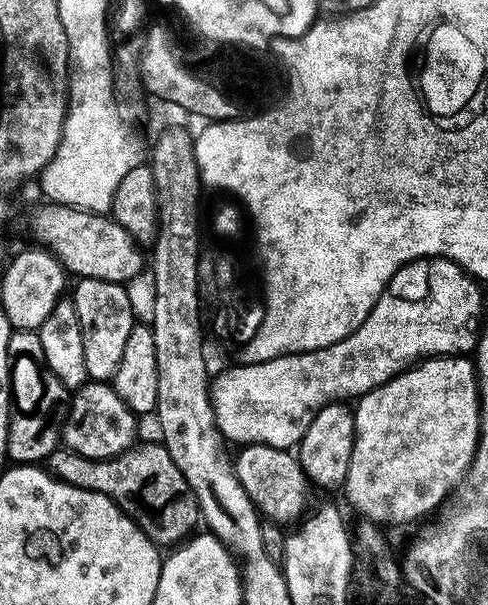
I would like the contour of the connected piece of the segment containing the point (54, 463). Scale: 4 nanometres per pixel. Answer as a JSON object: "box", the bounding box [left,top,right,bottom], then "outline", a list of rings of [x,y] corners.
{"box":[47,440,198,547],"outline":[[[154,440],[146,446],[134,445],[114,458],[89,459],[72,452],[58,452],[47,459],[47,470],[59,482],[107,496],[158,547],[172,547],[188,539],[194,533],[193,525],[198,525],[195,496],[183,472],[175,468],[175,460],[171,460],[167,448],[160,441]]]}

